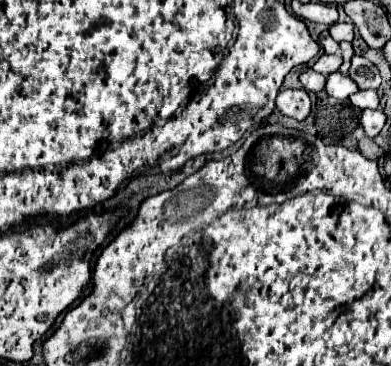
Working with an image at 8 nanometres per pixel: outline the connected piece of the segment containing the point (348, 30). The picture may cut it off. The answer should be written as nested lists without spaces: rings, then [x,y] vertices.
[[[333,23],[329,27],[329,35],[341,43],[341,41],[351,41],[353,39],[353,25],[351,23]]]

